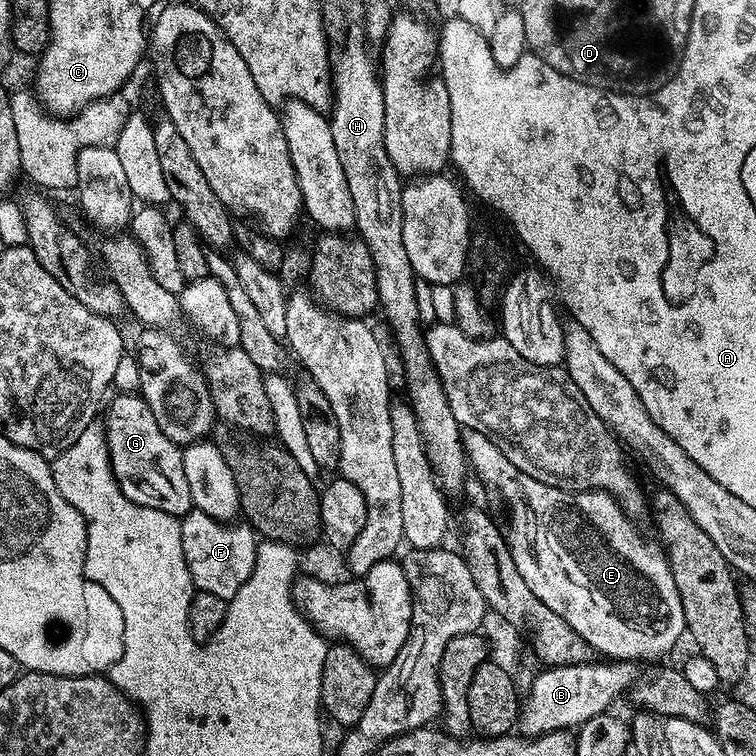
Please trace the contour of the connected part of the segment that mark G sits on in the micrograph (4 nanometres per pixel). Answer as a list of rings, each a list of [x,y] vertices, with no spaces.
[[[116,394],[111,400],[106,408],[108,420],[103,421],[104,437],[108,443],[112,474],[122,494],[126,494],[126,498],[138,506],[150,506],[154,510],[183,518],[187,512],[193,511],[193,507],[190,482],[186,482],[186,470],[182,470],[181,445],[162,434],[162,426],[158,426],[143,396]]]

